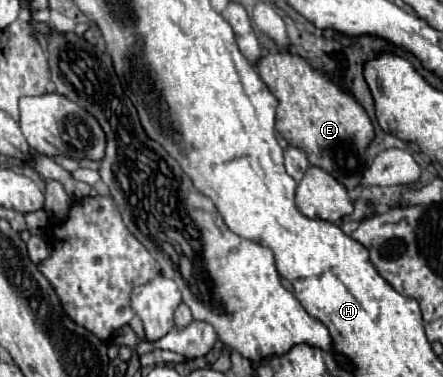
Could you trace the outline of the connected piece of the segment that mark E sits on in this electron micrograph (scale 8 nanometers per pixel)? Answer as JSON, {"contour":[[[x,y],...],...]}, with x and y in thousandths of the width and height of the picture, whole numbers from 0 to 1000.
{"contour":[[[655,138],[600,143],[578,180],[628,265],[628,355],[655,387],[686,398],[704,440],[740,451],[740,462],[749,462],[781,504],[813,493],[826,446],[826,393],[844,366],[844,340],[804,260]]]}

